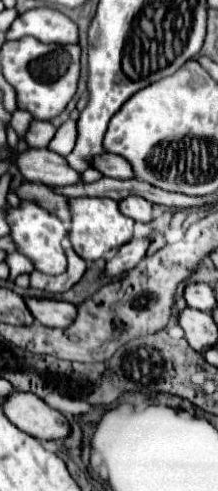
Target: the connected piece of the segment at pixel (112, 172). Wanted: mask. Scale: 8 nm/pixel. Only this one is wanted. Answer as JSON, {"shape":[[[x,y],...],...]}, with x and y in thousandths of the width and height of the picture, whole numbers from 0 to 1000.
{"shape":[[[463,314],[427,326],[427,342],[445,342],[454,350],[472,350],[472,358],[500,363],[537,363],[537,367],[592,367],[619,363],[619,346],[601,342],[601,334],[537,314]]]}

